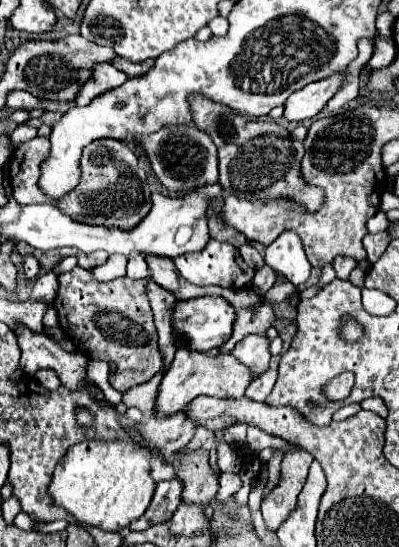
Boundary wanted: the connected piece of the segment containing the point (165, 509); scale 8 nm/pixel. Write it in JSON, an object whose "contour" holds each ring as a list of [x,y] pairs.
{"contour":[[[179,477],[171,479],[171,481],[161,481],[157,483],[153,501],[149,505],[149,509],[131,523],[131,531],[141,531],[147,527],[153,527],[157,523],[163,523],[165,519],[171,519],[173,511],[179,507],[181,503],[181,493],[183,493],[183,483]]]}

